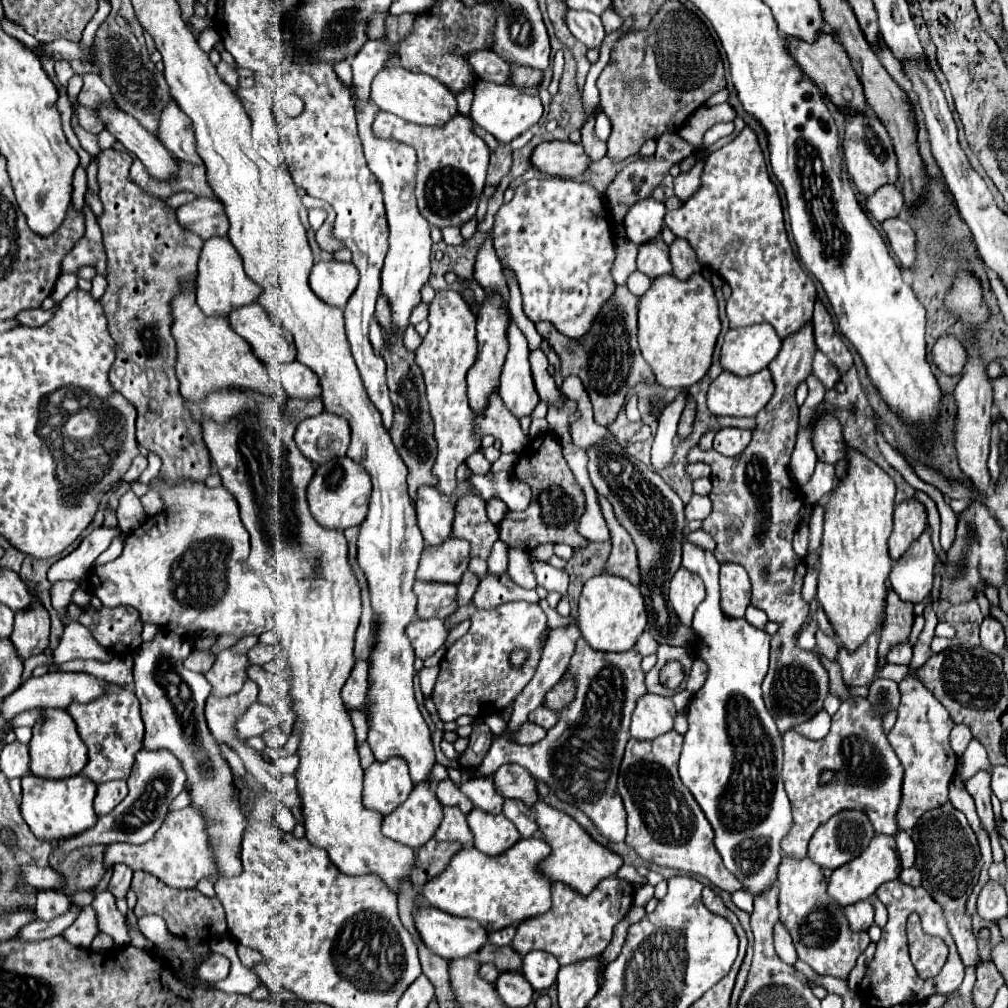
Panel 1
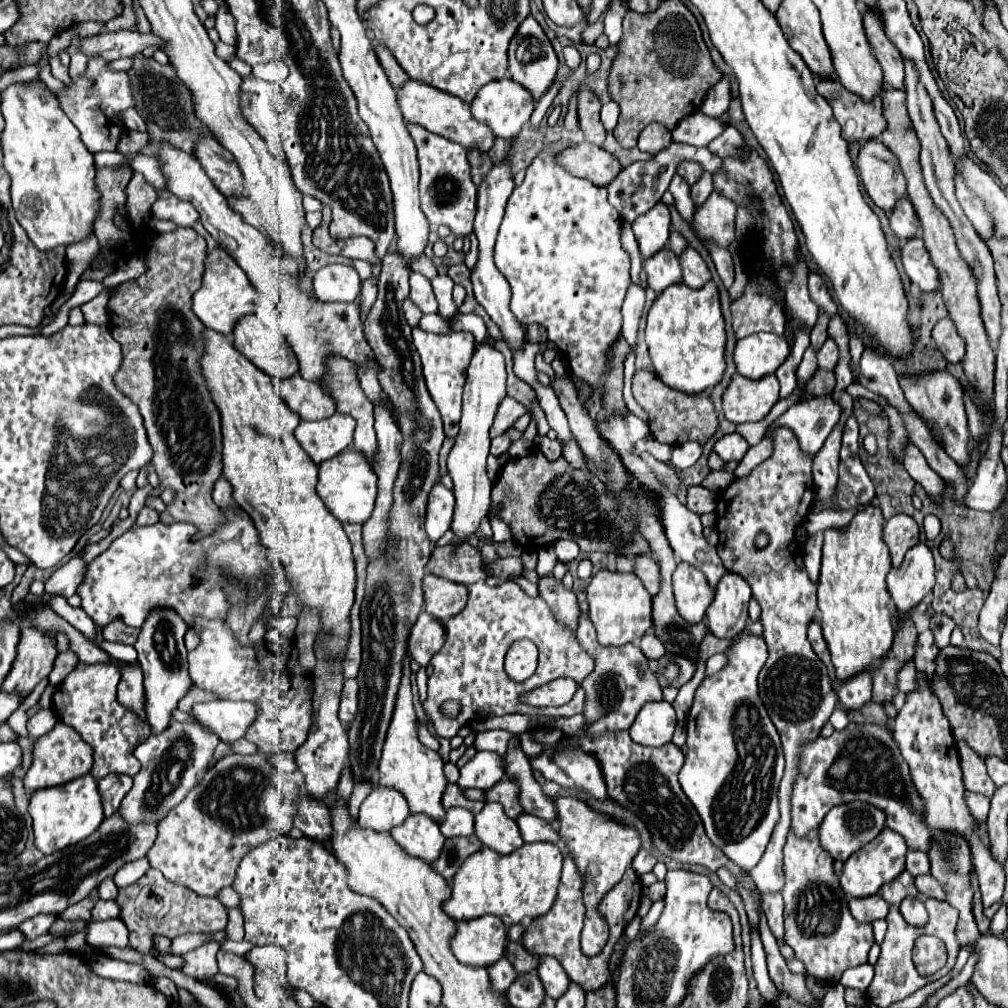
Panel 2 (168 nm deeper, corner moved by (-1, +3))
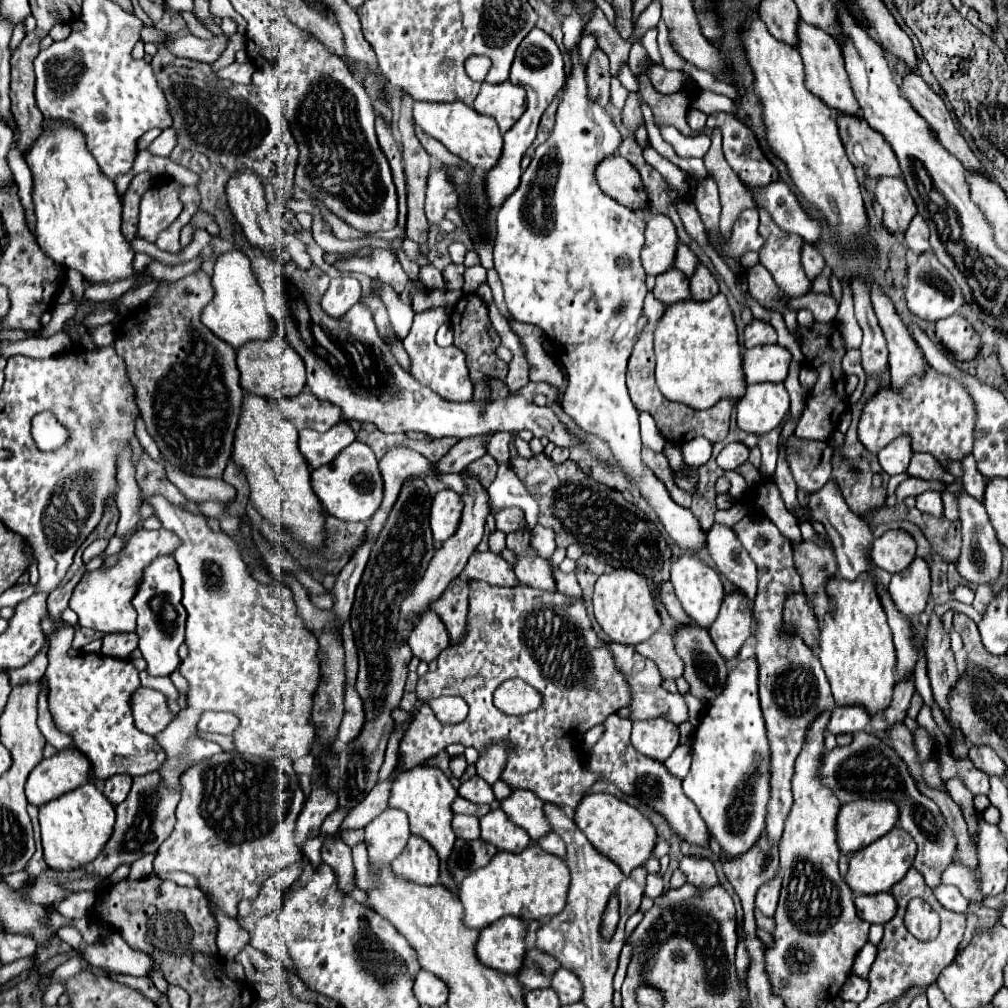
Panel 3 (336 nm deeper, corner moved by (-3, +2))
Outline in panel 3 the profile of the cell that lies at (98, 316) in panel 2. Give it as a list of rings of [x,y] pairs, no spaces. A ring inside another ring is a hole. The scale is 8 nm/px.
[[[102,325],[98,329],[92,329],[90,335],[98,343],[98,347],[106,347],[106,345],[114,343],[114,327],[112,325]]]

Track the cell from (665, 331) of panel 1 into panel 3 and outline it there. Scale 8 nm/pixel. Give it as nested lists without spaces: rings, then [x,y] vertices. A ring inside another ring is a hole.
[[[722,293],[710,301],[682,301],[666,307],[654,333],[656,383],[670,401],[694,409],[710,409],[726,397],[740,399],[746,391],[742,353],[732,309]]]

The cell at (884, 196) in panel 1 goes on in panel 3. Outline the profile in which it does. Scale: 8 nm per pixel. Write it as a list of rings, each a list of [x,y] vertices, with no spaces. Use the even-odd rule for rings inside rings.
[[[916,215],[906,231],[906,245],[908,249],[914,253],[914,255],[922,255],[930,249],[930,243],[928,243],[928,227],[926,227],[926,221]]]

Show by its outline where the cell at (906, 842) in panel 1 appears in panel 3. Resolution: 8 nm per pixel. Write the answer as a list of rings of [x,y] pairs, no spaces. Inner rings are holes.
[[[962,863],[950,865],[944,871],[944,875],[942,875],[942,883],[944,885],[956,885],[960,889],[960,893],[966,897],[968,903],[980,905],[982,899],[984,899],[984,895],[980,891],[980,875],[978,875],[978,869],[966,867]]]

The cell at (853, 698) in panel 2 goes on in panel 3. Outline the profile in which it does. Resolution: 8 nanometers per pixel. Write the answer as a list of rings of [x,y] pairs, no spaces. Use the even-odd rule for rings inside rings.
[[[838,707],[832,711],[828,733],[842,735],[852,731],[864,731],[868,723],[870,723],[870,717],[862,707]]]

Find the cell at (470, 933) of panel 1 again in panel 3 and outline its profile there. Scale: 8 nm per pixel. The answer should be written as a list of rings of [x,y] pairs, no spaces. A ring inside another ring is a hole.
[[[502,917],[490,927],[480,931],[480,939],[476,945],[478,959],[496,971],[516,975],[524,967],[526,957],[526,923],[514,917]]]

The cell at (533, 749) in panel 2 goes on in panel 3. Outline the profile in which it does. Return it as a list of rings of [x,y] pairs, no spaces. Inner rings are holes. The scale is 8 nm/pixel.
[[[496,745],[488,751],[486,757],[480,757],[478,763],[476,763],[476,773],[478,777],[482,777],[486,783],[494,783],[498,781],[500,773],[502,773],[502,765],[506,763],[508,759],[508,749],[504,749],[504,745]]]

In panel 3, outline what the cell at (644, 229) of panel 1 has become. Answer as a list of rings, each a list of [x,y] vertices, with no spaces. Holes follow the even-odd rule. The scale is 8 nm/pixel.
[[[652,215],[646,225],[646,245],[642,249],[642,263],[648,275],[662,275],[674,267],[678,235],[674,223],[666,215]]]

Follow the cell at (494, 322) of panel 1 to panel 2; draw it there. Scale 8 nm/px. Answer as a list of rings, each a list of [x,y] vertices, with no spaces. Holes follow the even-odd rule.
[[[486,342],[476,344],[472,362],[466,372],[460,432],[448,456],[448,472],[454,480],[454,496],[456,496],[456,510],[454,510],[454,520],[452,520],[452,530],[456,534],[456,538],[452,540],[454,544],[464,542],[472,532],[476,532],[480,520],[488,514],[490,490],[492,490],[492,482],[486,476],[486,458],[488,458],[488,448],[490,448],[488,430],[504,398],[506,398],[506,362],[504,362],[502,352],[496,350],[496,346],[486,344]]]

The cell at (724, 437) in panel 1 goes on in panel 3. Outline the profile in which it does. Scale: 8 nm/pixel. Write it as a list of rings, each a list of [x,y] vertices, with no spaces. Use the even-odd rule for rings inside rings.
[[[730,443],[720,451],[716,461],[724,471],[734,471],[748,459],[748,455],[750,451],[748,447],[744,447],[744,443]]]

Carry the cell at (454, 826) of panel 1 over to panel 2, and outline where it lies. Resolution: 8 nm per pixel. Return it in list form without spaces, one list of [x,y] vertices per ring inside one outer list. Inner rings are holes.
[[[448,808],[440,824],[440,830],[446,838],[470,836],[474,832],[474,816],[470,814],[470,810],[464,808]]]

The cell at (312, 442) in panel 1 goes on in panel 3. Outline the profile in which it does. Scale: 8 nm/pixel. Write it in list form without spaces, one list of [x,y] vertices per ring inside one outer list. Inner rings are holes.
[[[340,421],[326,433],[318,431],[300,431],[300,453],[304,455],[308,467],[314,471],[326,463],[330,463],[344,447],[356,441],[352,427],[346,421]]]

